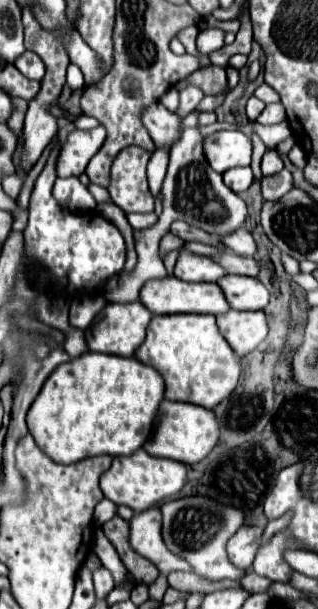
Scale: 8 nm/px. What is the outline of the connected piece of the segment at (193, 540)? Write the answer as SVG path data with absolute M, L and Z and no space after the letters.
M189 496L183 500L171 500L161 506L163 514L163 542L165 546L175 554L187 560L193 568L193 572L205 580L237 580L243 570L233 568L233 564L227 558L225 544L227 540L241 528L243 524L243 512L237 508L221 506L209 498L203 496Z

